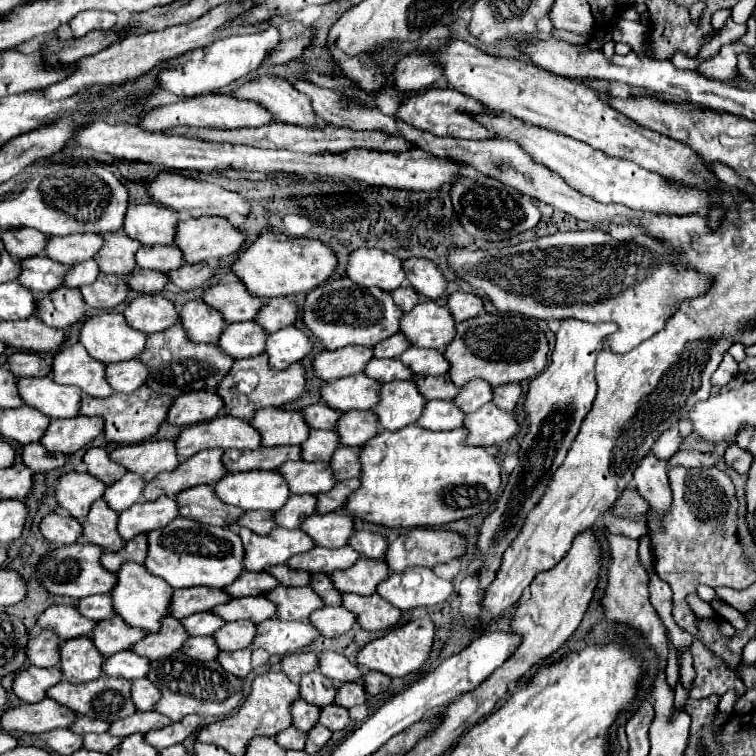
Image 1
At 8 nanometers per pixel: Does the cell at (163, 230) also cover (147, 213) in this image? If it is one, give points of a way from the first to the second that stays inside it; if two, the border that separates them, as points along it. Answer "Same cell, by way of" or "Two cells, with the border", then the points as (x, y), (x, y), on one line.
Same cell, by way of (155, 223)

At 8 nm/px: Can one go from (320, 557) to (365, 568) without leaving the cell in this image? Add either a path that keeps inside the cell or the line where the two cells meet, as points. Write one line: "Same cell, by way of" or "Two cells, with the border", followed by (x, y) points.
Two cells, with the border (330, 576), (333, 572), (351, 569), (356, 564), (356, 561), (360, 560), (361, 556)

